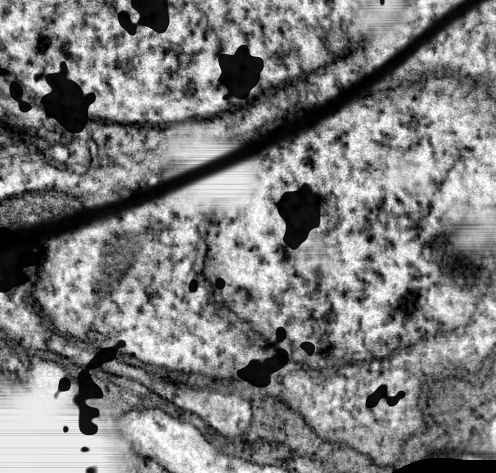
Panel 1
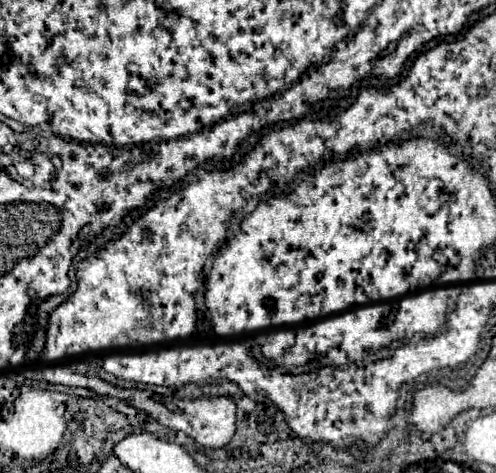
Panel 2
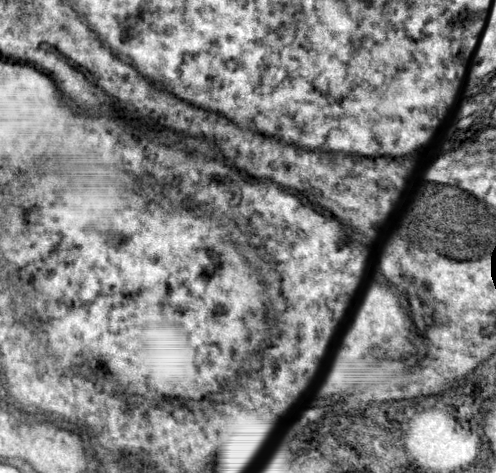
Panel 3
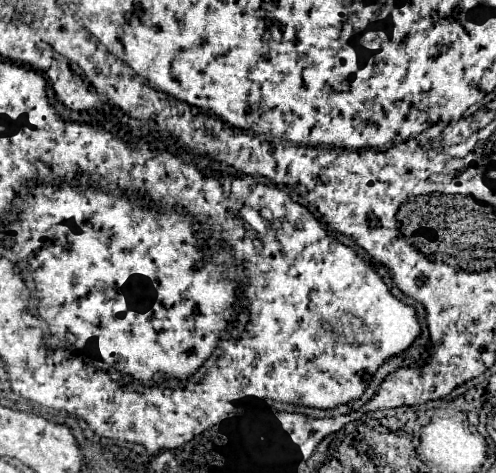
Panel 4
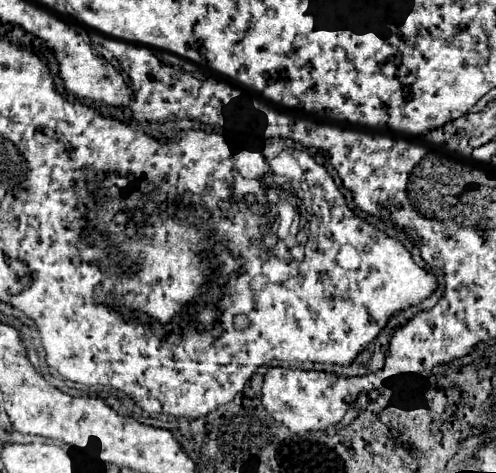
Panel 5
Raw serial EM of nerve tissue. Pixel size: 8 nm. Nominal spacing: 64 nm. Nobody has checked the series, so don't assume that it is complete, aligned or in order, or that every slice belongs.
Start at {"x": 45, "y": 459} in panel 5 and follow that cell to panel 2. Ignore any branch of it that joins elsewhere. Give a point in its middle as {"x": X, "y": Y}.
{"x": 495, "y": 439}

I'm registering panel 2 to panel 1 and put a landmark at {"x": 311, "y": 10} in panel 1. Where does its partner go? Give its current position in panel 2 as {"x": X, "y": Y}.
{"x": 276, "y": 28}

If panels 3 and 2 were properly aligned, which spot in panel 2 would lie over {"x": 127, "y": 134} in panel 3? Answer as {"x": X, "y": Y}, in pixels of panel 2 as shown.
{"x": 345, "y": 122}

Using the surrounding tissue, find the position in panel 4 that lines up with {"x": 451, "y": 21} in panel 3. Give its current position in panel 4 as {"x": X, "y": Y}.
{"x": 443, "y": 17}

